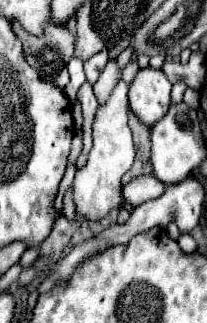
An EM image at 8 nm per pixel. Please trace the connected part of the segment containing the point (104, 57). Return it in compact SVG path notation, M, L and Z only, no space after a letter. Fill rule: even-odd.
M102 50L102 52L94 54L90 60L86 60L86 62L84 62L86 80L88 80L90 84L94 84L94 82L98 80L98 76L100 76L100 72L104 70L106 62L108 62L108 50Z

